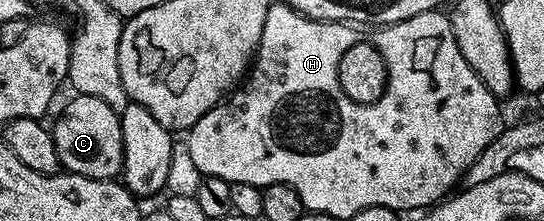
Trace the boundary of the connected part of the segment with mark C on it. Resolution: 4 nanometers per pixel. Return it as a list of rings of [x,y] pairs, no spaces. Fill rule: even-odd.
[[[77,94],[76,96],[73,96],[73,99],[71,99],[70,102],[66,104],[65,111],[63,111],[62,114],[58,116],[57,123],[52,123],[51,133],[53,135],[53,143],[57,149],[58,163],[60,163],[60,165],[64,167],[68,173],[78,174],[84,178],[104,178],[106,180],[116,179],[118,175],[122,173],[123,163],[125,161],[125,153],[123,152],[123,136],[121,135],[121,115],[120,113],[113,111],[103,100],[97,99],[91,94]]]

